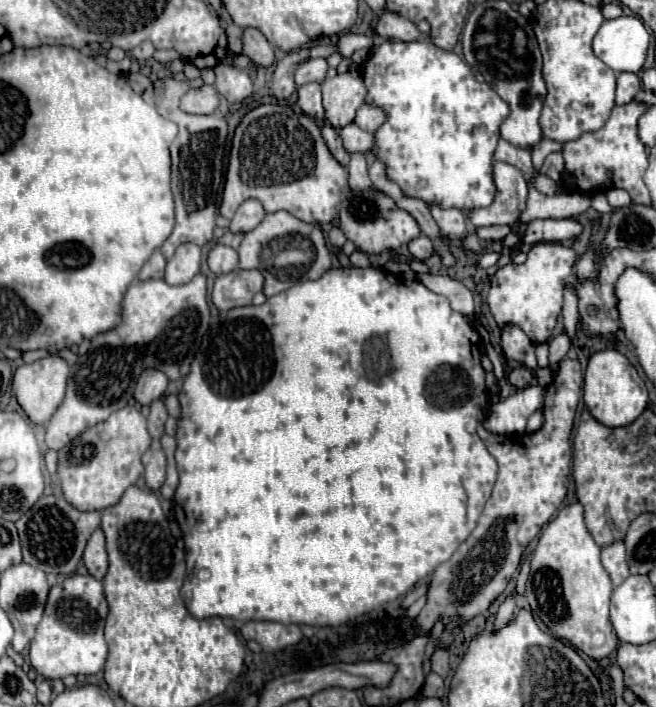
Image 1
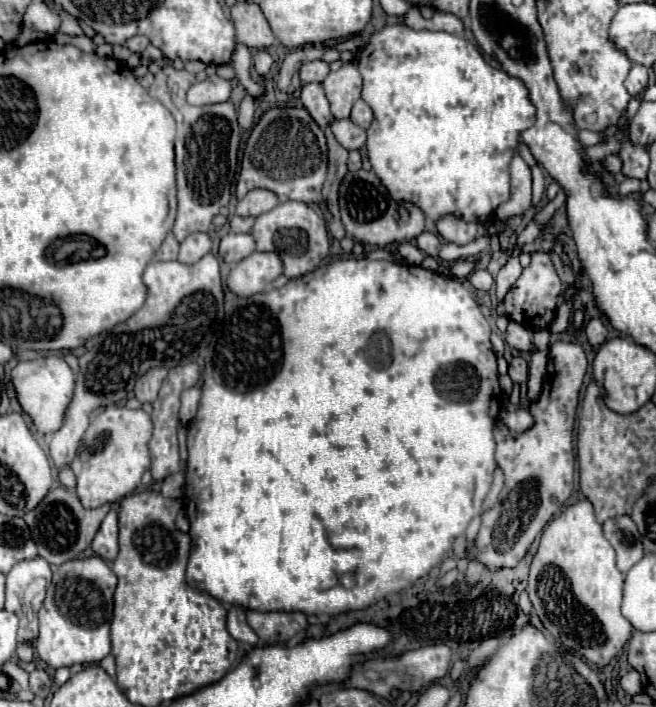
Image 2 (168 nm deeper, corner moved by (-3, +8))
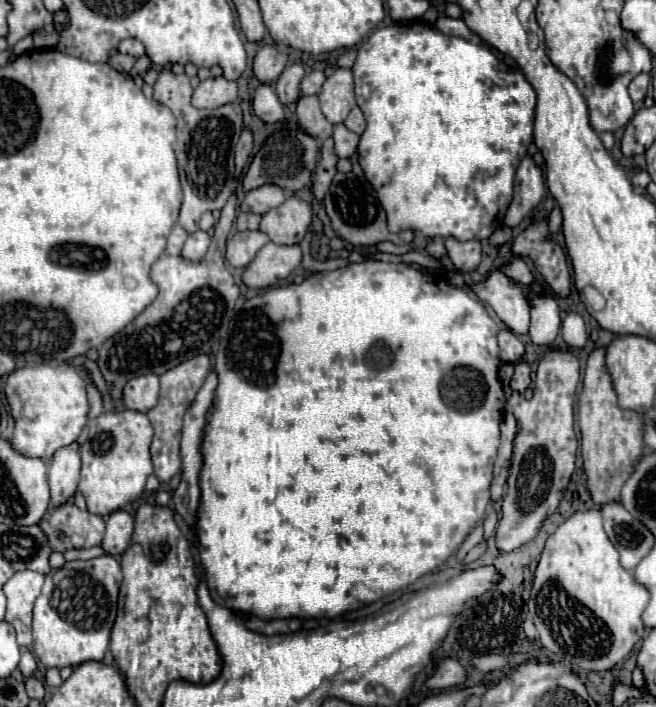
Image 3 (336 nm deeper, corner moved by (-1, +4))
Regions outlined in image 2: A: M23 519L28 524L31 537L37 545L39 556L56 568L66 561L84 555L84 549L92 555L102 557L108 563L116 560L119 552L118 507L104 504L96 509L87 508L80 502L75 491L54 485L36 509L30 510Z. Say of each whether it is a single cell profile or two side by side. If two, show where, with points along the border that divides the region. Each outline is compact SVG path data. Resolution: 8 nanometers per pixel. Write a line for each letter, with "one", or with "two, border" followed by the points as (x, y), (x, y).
A: two, border (114, 506), (101, 521), (89, 549)

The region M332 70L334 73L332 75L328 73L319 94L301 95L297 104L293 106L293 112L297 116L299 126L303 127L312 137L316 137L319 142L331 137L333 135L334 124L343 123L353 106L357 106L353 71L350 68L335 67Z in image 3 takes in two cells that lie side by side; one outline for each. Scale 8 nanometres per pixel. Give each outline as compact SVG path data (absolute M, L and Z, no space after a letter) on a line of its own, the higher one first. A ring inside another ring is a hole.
M350 68L332 69L332 75L328 73L324 80L321 92L317 94L321 105L322 114L330 123L343 123L350 114L355 101L355 84L353 71Z
M317 94L301 95L297 104L293 106L293 112L297 116L299 126L312 137L316 137L319 142L333 135L334 124L322 114Z

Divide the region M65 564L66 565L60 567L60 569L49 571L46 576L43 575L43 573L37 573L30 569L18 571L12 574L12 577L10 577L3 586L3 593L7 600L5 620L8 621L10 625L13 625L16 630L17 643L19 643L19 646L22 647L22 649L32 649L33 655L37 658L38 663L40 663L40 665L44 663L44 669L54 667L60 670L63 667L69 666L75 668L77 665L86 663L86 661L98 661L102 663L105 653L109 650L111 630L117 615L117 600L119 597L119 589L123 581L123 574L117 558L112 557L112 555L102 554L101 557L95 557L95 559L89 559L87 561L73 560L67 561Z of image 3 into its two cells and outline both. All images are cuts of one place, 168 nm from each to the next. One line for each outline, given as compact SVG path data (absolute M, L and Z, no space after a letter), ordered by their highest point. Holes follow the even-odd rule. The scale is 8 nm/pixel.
M102 554L101 557L95 557L95 559L89 559L87 561L83 560L73 560L67 561L64 567L60 569L53 569L45 576L45 583L43 583L43 589L41 590L40 596L36 599L33 608L33 622L32 622L32 635L33 635L33 646L32 652L37 658L38 663L42 665L44 663L44 669L56 668L58 670L63 667L73 667L77 665L86 663L86 661L98 661L102 663L105 653L109 650L109 641L112 627L114 626L114 620L117 615L117 600L119 597L119 589L123 581L123 574L121 572L121 567L119 560L112 557L112 555Z
M30 569L12 574L3 586L7 600L5 620L13 625L17 634L17 643L22 649L32 649L33 608L41 594L45 575Z

